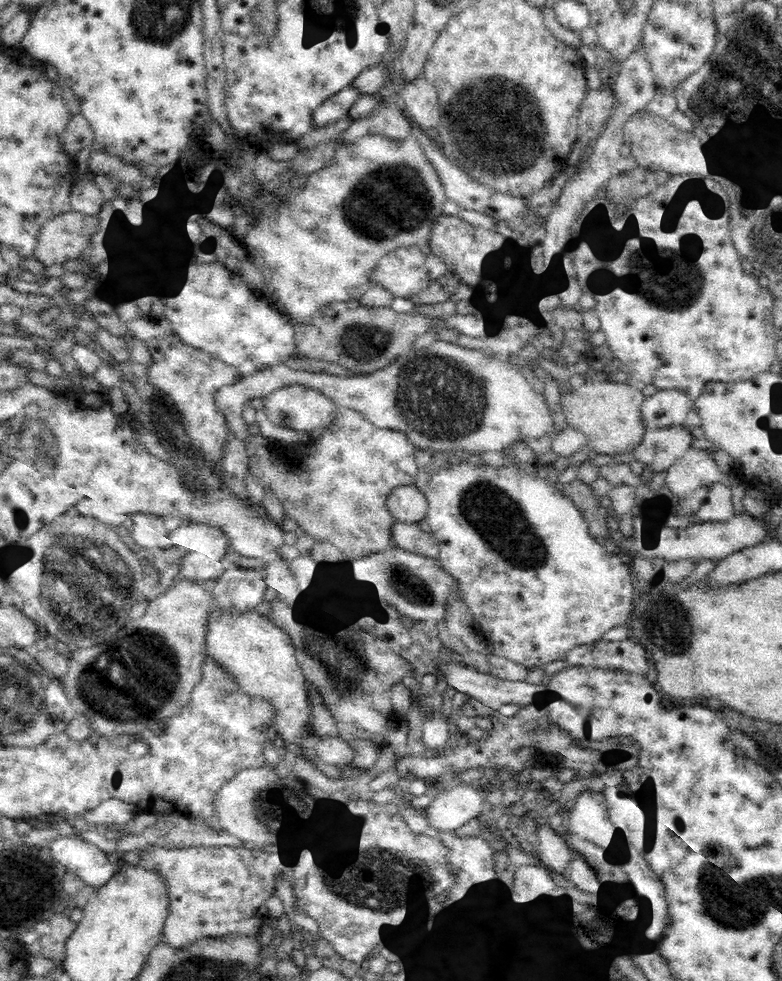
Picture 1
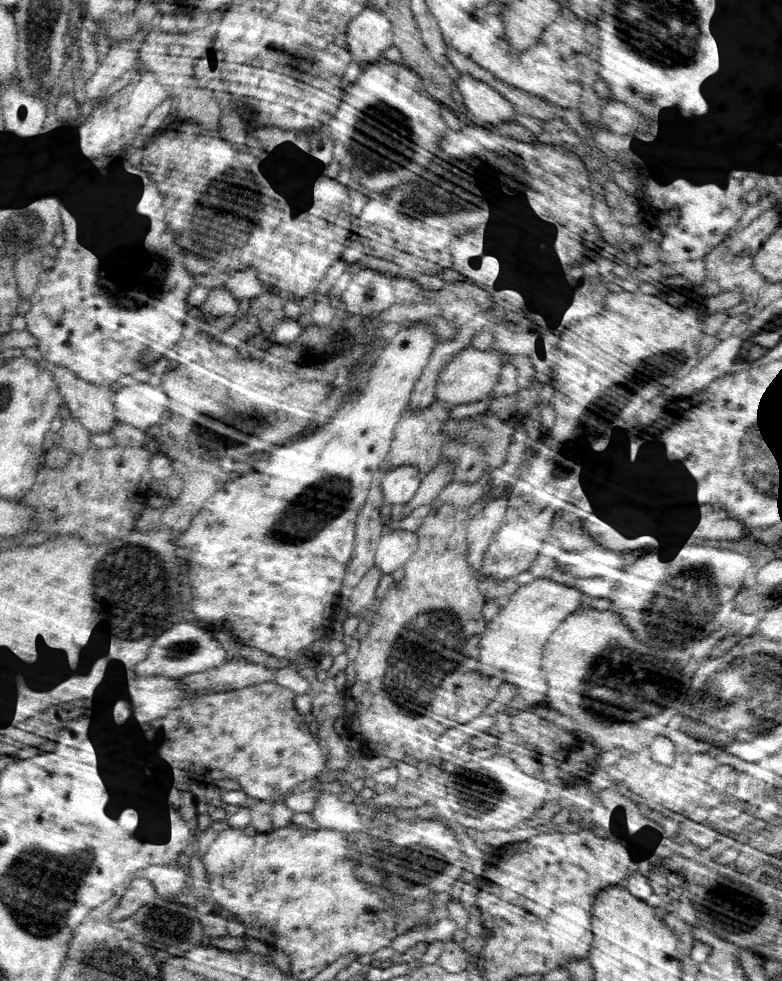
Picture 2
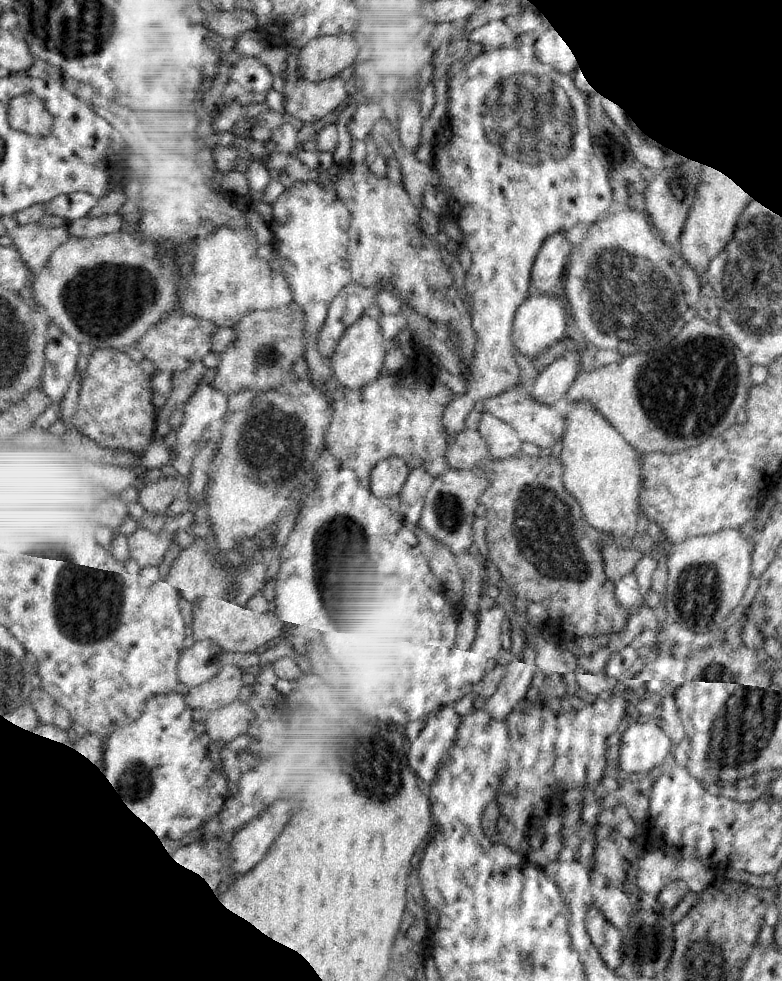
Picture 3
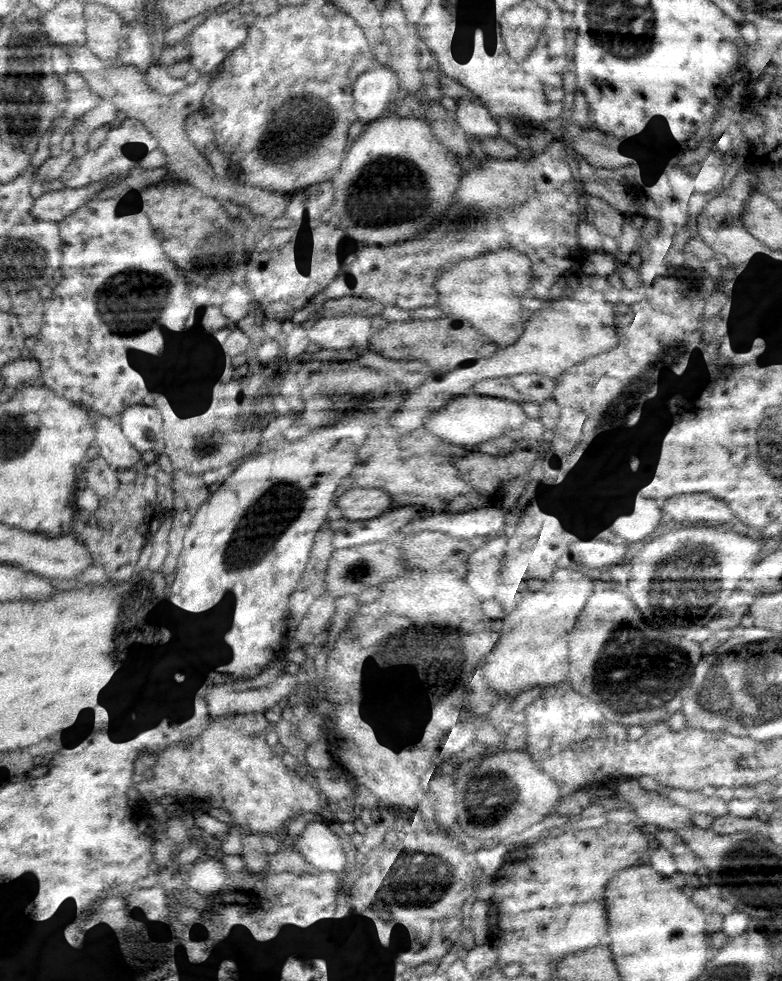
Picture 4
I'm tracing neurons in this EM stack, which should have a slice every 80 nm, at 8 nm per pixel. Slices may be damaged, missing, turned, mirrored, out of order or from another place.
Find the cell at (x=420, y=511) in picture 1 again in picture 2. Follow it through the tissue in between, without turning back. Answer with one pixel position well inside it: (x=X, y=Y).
(x=400, y=485)

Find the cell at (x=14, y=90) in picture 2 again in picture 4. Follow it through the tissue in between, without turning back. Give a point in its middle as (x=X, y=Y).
(x=9, y=163)

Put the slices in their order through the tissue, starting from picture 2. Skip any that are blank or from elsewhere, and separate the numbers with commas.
2, 4, 3, 1

